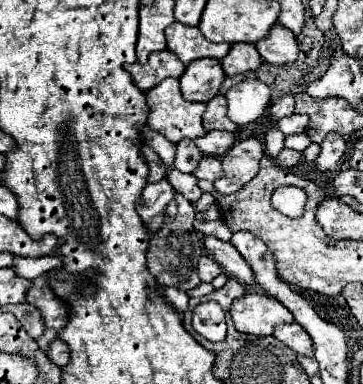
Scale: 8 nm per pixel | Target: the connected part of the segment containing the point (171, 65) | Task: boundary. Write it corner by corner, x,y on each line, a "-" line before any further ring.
168,49
150,53
148,63
144,65
142,63
126,65
126,71
132,75
132,81
140,91
150,91
154,85
162,83
168,77
180,77
184,69
186,67
180,63
180,59

